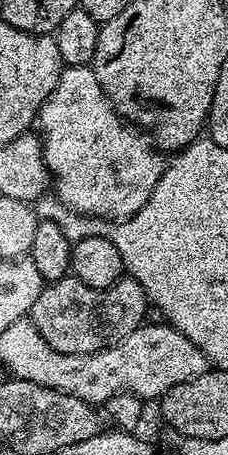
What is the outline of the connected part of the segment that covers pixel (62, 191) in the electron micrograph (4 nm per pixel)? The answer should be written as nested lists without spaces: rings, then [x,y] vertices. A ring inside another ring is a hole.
[[[90,65],[63,69],[57,88],[53,88],[39,109],[37,130],[41,135],[43,158],[53,175],[53,194],[76,214],[104,220],[132,218],[147,203],[153,188],[157,188],[157,180],[161,180],[169,165],[168,159],[156,149],[150,137],[115,111],[101,84],[97,84],[97,76]]]

